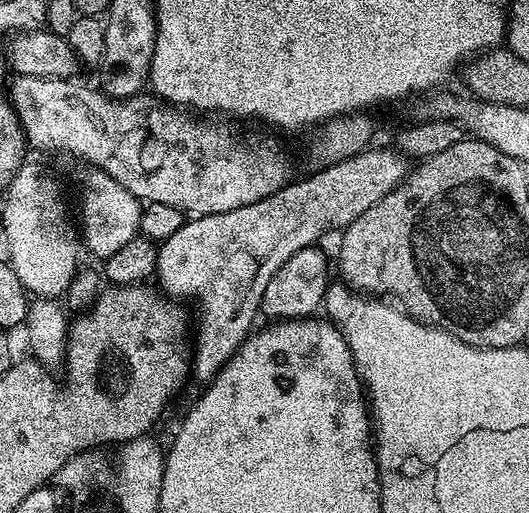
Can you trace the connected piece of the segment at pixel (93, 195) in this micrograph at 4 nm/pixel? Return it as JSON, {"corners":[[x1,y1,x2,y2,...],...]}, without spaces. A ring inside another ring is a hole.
{"corners":[[92,169,84,177,84,190,80,193,80,221,82,226,82,241,97,259,114,255,114,251,140,233,140,211,142,203,122,183,110,179,100,169]]}

